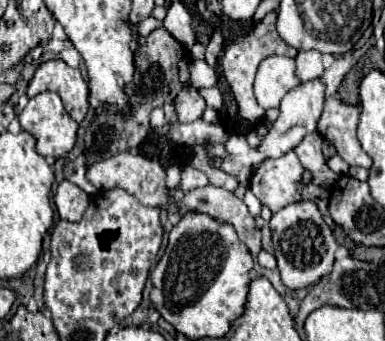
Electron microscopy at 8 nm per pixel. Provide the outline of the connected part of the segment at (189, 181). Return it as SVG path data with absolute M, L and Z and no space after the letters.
M184 168L182 170L182 182L178 184L178 188L182 190L182 192L190 192L190 190L194 190L194 188L202 188L202 186L208 186L210 182L208 182L208 178L206 178L206 174L202 172L202 170L196 170L196 168Z

